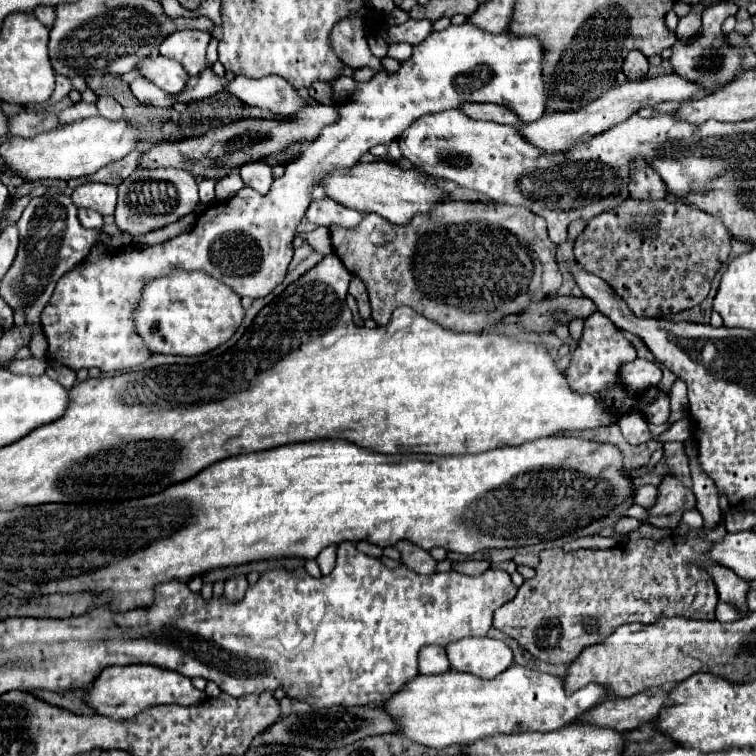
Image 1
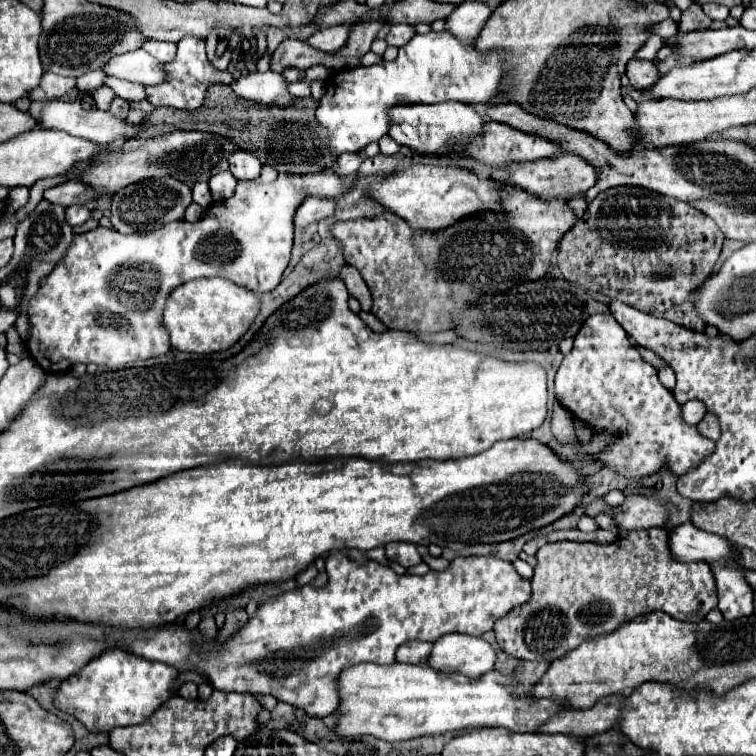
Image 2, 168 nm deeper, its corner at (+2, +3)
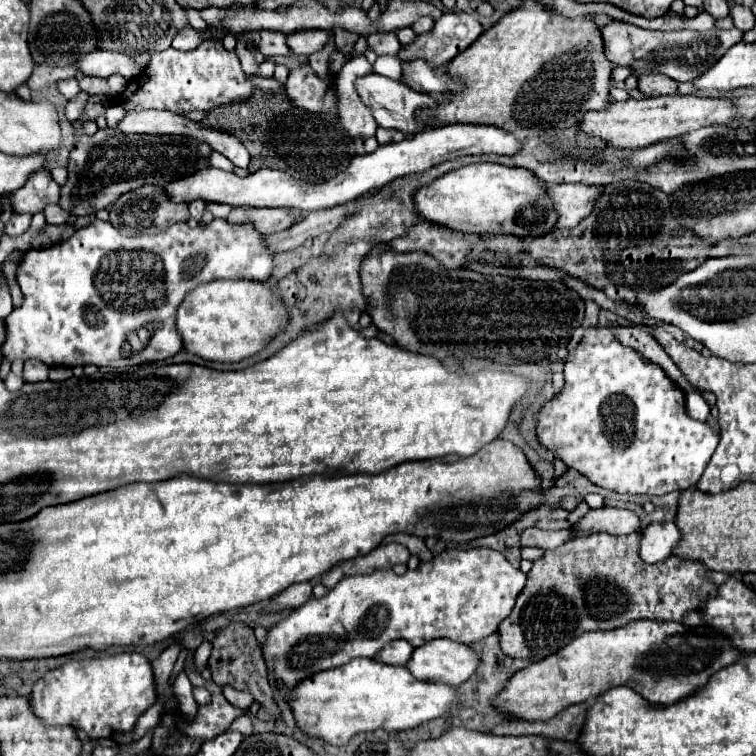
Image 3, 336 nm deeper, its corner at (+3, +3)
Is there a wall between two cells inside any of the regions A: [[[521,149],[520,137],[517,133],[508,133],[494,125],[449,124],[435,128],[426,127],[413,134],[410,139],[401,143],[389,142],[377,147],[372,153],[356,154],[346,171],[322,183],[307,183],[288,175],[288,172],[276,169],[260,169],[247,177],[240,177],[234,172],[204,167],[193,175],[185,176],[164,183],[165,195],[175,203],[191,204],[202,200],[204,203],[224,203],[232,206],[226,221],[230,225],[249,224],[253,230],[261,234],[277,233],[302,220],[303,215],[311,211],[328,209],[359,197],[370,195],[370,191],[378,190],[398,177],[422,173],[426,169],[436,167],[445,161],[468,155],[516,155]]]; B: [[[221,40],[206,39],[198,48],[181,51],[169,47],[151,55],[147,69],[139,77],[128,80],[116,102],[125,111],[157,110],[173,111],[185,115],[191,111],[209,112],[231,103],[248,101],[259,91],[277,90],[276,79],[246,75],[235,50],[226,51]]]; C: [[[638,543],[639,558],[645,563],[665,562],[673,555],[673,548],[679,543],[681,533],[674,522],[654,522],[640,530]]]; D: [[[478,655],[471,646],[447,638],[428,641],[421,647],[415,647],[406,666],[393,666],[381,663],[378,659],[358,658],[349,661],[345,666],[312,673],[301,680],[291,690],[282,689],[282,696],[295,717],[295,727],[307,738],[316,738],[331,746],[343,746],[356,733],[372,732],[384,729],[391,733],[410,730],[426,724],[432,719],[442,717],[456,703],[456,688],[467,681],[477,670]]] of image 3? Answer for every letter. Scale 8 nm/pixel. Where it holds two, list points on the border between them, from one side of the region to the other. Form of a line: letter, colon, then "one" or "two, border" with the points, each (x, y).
A: two, border (232, 207), (240, 205), (250, 207), (284, 207), (286, 209), (298, 209), (303, 214)
B: one
C: one
D: two, border (406, 666), (419, 680), (446, 683), (455, 688)

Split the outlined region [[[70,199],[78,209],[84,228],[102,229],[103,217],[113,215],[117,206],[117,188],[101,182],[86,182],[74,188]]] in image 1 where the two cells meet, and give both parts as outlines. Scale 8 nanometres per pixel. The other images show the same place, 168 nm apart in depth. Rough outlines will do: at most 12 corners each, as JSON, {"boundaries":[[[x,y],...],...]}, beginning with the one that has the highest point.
{"boundaries":[[[101,182],[74,188],[76,209],[113,215],[117,188]],[[78,209],[84,228],[102,229],[103,217],[96,210]]]}

